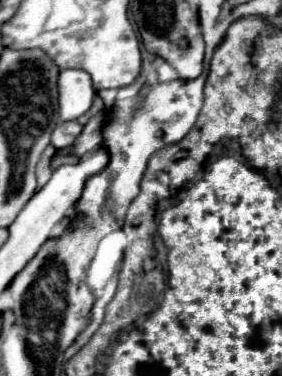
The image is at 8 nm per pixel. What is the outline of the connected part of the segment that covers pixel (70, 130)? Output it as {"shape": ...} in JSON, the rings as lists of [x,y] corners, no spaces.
{"shape":[[[65,121],[65,123],[59,123],[51,135],[51,145],[55,149],[61,149],[61,147],[67,147],[73,143],[73,139],[81,133],[81,125],[77,121]]]}

